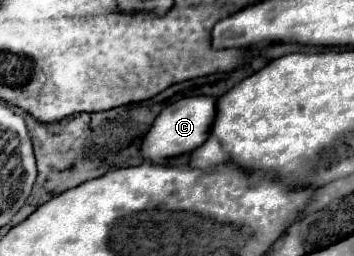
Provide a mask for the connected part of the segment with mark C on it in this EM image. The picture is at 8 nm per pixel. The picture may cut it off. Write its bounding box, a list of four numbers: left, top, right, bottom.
[139,95,215,163]

